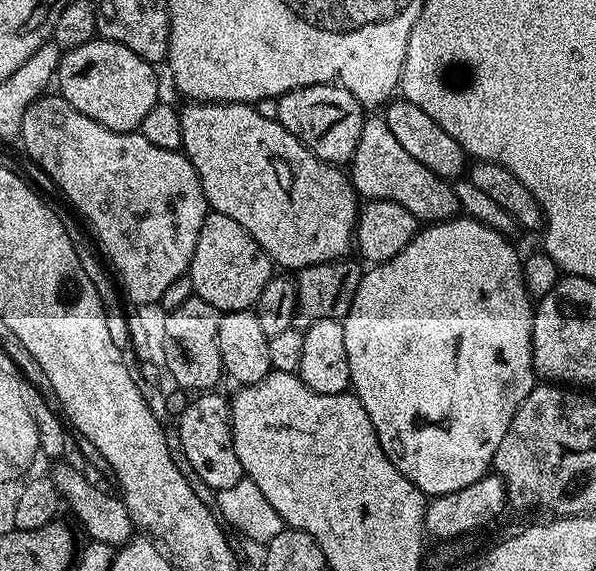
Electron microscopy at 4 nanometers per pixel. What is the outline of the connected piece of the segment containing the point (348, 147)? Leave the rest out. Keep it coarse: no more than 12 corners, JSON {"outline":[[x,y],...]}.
{"outline":[[318,83],[278,96],[277,119],[317,158],[350,164],[365,108]]}

